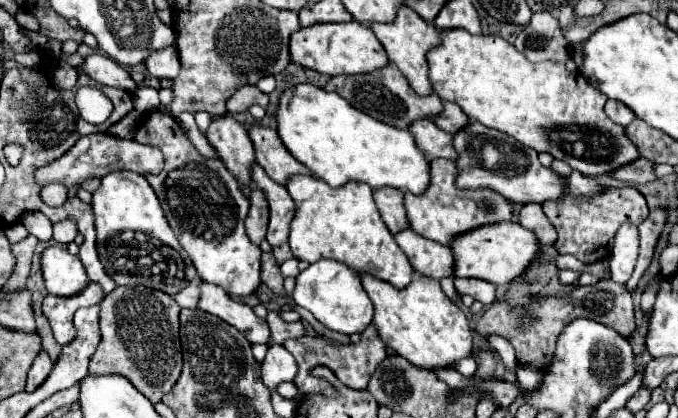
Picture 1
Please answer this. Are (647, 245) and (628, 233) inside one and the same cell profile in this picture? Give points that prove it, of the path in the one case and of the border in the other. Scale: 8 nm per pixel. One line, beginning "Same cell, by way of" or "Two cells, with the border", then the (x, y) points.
Two cells, with the border (626, 284), (630, 280), (630, 277), (634, 272), (638, 260), (640, 250), (640, 232), (638, 226)

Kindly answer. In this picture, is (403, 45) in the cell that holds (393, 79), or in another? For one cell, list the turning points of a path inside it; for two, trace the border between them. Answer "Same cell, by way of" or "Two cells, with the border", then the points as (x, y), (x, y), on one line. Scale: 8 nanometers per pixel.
Two cells, with the border (389, 62), (396, 64), (396, 67), (400, 69), (402, 75), (404, 75), (404, 77), (408, 80), (409, 86), (417, 94), (426, 96), (433, 92)

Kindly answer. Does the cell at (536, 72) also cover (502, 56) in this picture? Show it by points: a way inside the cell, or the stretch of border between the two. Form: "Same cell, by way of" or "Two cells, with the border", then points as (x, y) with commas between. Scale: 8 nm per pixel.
Same cell, by way of (516, 71)

